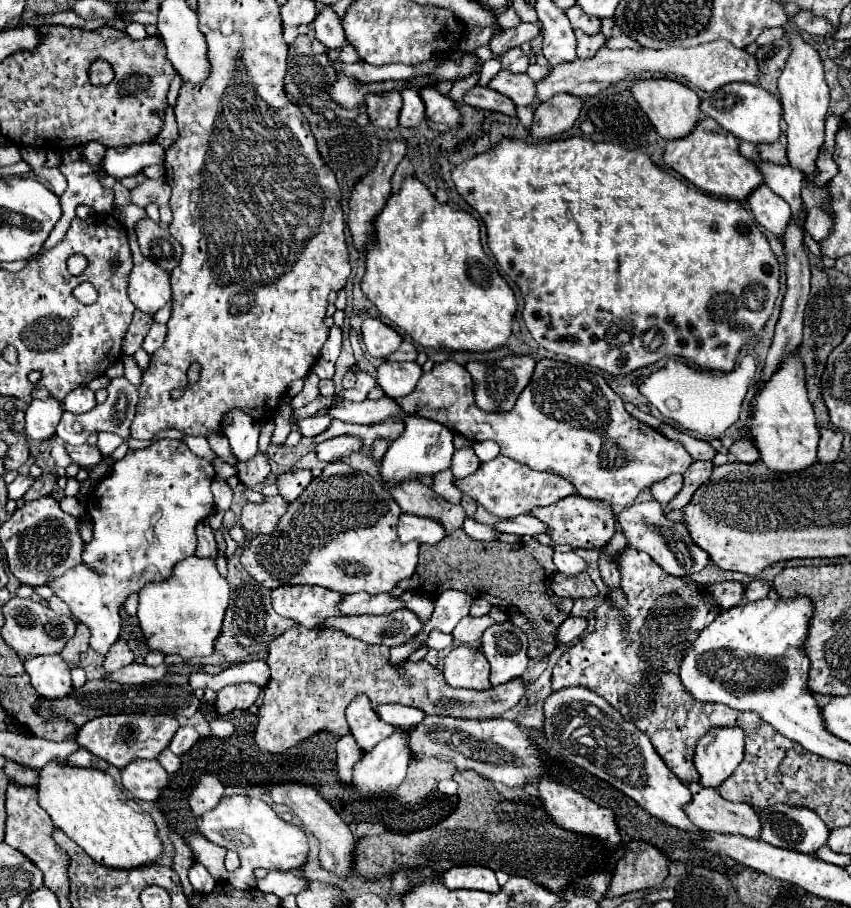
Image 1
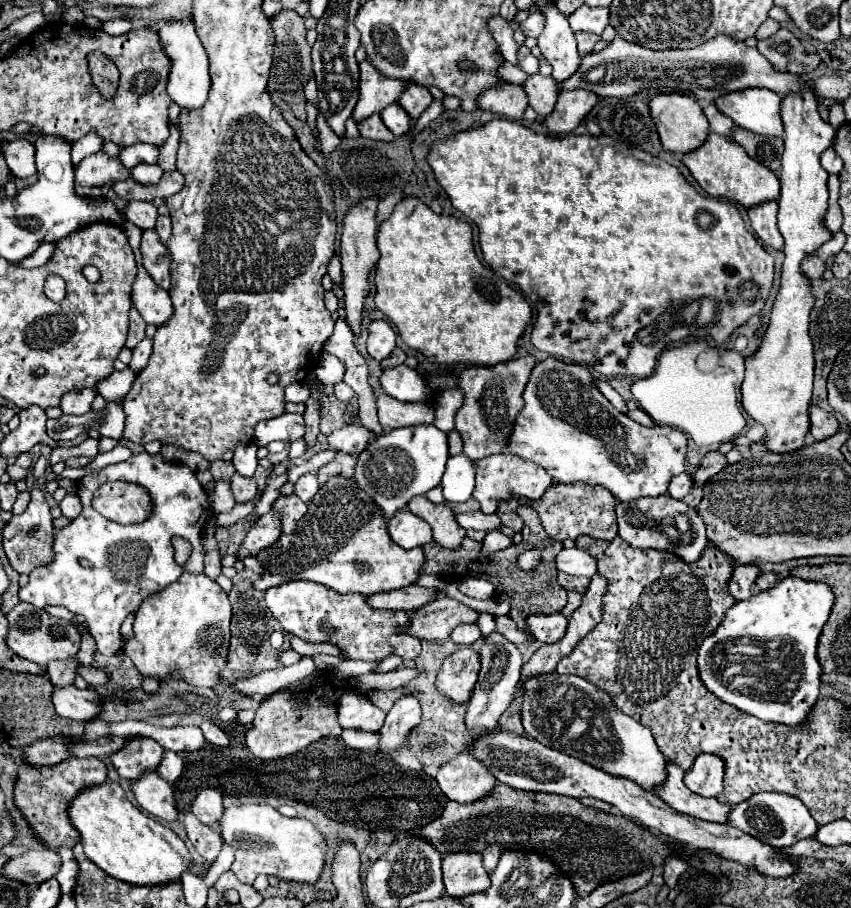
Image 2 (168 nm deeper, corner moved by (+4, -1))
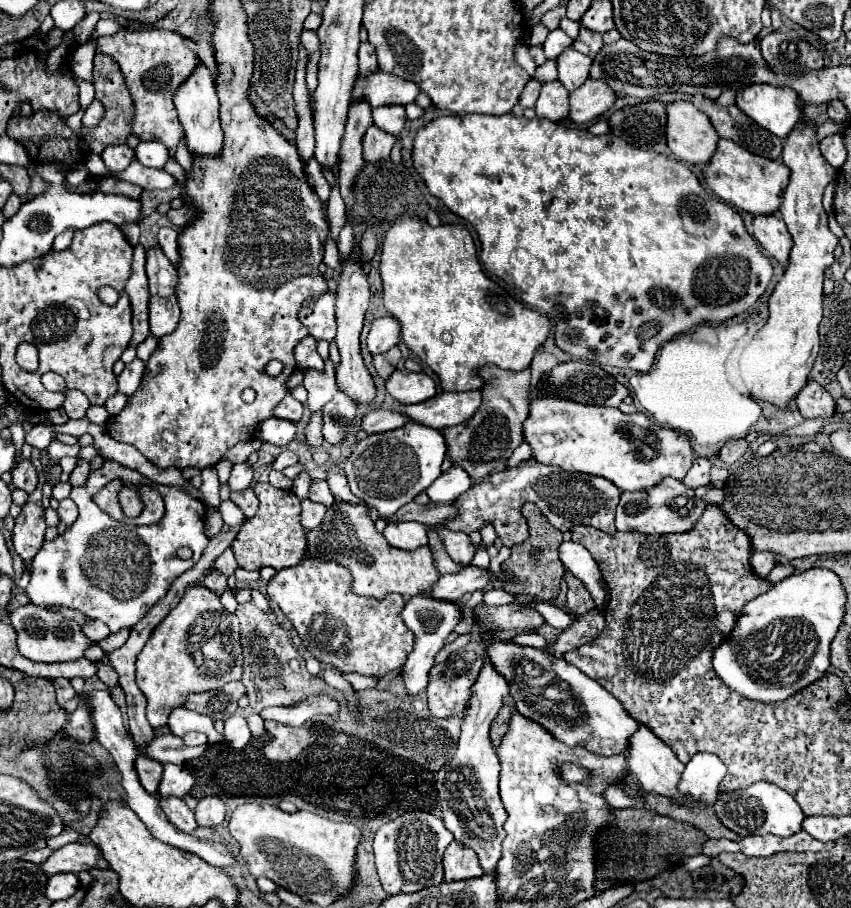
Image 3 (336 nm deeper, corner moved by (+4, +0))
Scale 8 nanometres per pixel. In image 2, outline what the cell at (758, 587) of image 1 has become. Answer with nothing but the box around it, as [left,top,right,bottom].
[756,573,778,591]

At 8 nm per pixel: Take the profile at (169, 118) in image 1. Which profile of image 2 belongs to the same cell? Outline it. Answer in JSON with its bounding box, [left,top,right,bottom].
[158,125,180,173]

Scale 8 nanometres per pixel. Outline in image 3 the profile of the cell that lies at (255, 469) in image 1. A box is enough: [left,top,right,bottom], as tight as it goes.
[230,488,258,518]

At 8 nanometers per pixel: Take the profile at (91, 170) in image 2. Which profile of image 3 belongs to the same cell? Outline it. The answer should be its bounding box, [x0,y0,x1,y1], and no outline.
[100,144,134,174]

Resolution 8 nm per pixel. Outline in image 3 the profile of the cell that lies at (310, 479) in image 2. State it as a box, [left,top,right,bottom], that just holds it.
[310,480,334,506]

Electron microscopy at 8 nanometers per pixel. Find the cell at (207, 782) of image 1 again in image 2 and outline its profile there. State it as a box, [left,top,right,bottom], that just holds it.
[192,789,222,827]

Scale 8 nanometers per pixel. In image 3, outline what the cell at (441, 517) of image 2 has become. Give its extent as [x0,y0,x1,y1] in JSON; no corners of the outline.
[438,526,476,566]

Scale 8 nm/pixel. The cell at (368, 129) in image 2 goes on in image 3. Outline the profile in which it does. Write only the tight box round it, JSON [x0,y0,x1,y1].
[362,124,396,162]

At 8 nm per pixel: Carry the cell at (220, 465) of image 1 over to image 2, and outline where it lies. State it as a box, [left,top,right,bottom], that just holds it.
[210,481,236,513]

